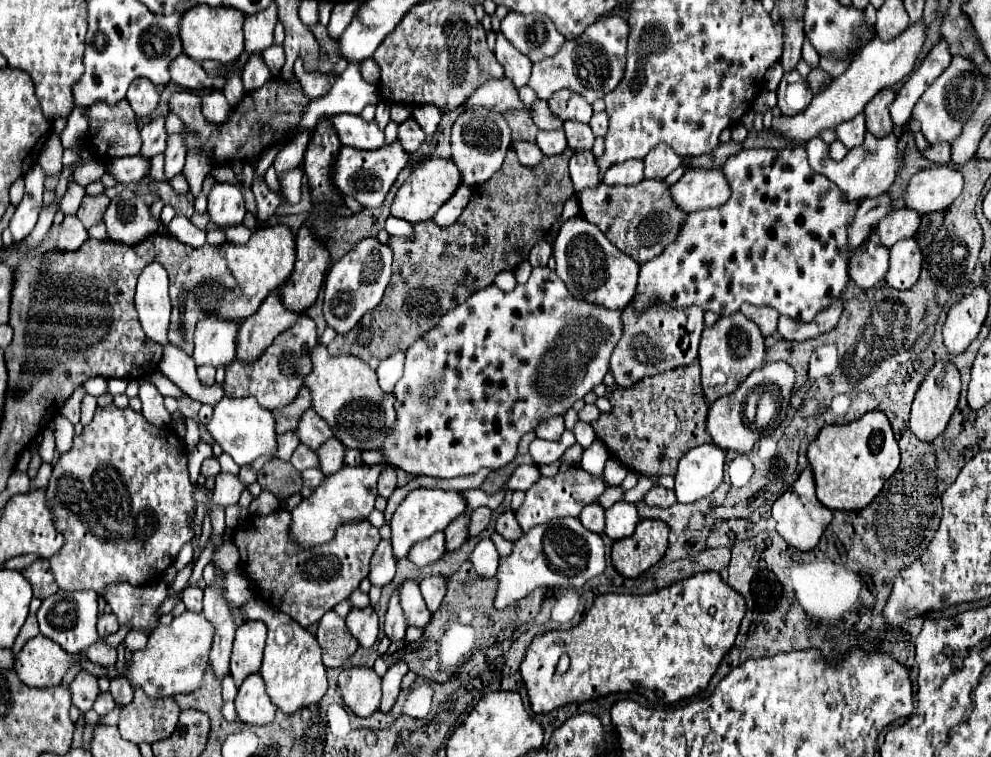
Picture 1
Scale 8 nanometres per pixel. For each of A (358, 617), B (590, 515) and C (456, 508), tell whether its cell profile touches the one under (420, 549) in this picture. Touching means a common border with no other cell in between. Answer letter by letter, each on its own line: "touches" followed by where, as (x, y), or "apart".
A: apart
B: apart
C: touches (422, 540)

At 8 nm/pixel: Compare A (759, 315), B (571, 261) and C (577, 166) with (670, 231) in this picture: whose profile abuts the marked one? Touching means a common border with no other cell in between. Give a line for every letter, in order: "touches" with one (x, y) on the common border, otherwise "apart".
A: apart
B: touches (609, 240)
C: touches (588, 187)

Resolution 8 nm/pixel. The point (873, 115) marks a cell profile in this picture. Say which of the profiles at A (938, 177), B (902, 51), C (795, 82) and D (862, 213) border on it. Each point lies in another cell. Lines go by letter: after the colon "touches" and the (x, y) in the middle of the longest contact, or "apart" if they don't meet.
A: apart
B: touches (874, 96)
C: apart
D: apart

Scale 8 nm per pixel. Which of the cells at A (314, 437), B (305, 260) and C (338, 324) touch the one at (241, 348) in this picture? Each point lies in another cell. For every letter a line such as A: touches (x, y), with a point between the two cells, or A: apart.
A: apart
B: touches (284, 305)
C: apart

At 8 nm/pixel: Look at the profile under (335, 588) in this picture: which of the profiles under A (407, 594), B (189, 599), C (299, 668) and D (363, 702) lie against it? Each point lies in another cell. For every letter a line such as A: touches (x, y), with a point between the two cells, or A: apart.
A: apart
B: apart
C: touches (281, 611)
D: apart

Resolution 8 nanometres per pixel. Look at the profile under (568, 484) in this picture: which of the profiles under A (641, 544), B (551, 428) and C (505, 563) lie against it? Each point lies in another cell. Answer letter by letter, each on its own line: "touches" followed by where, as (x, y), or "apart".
A: apart
B: apart
C: touches (550, 521)

